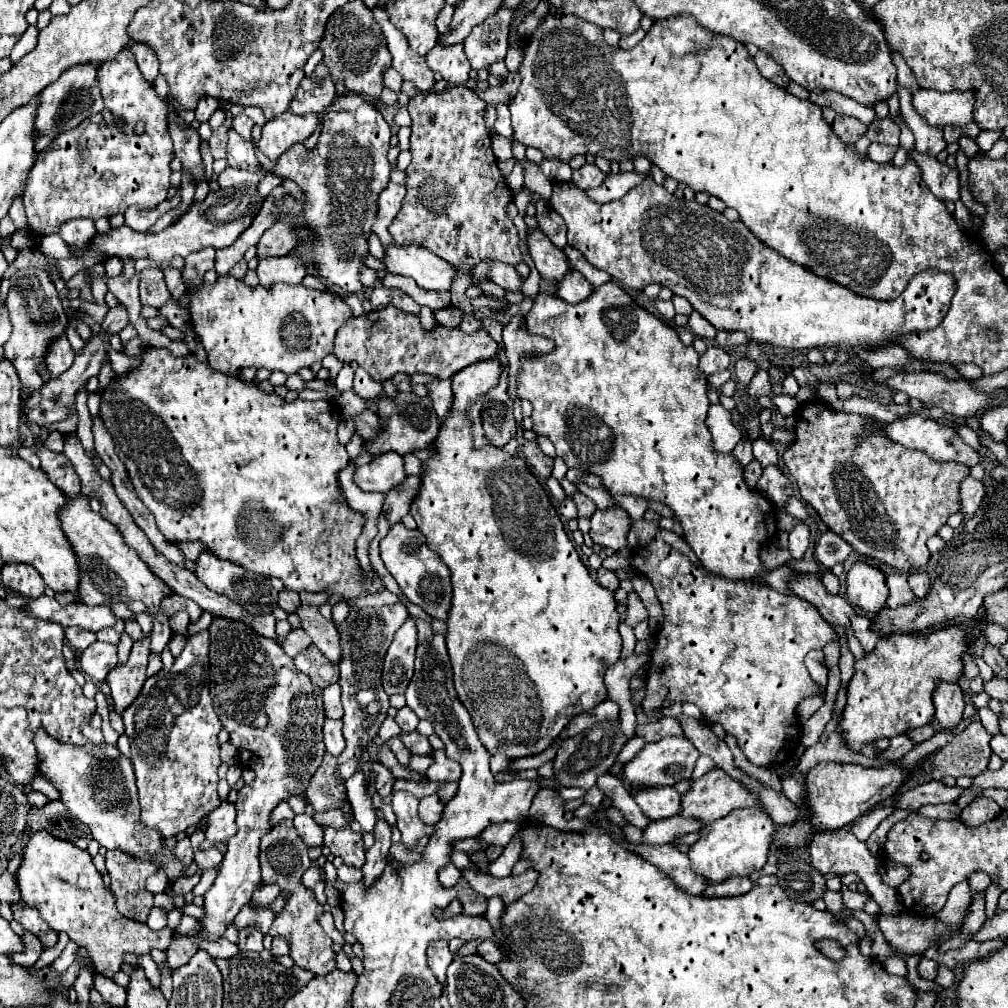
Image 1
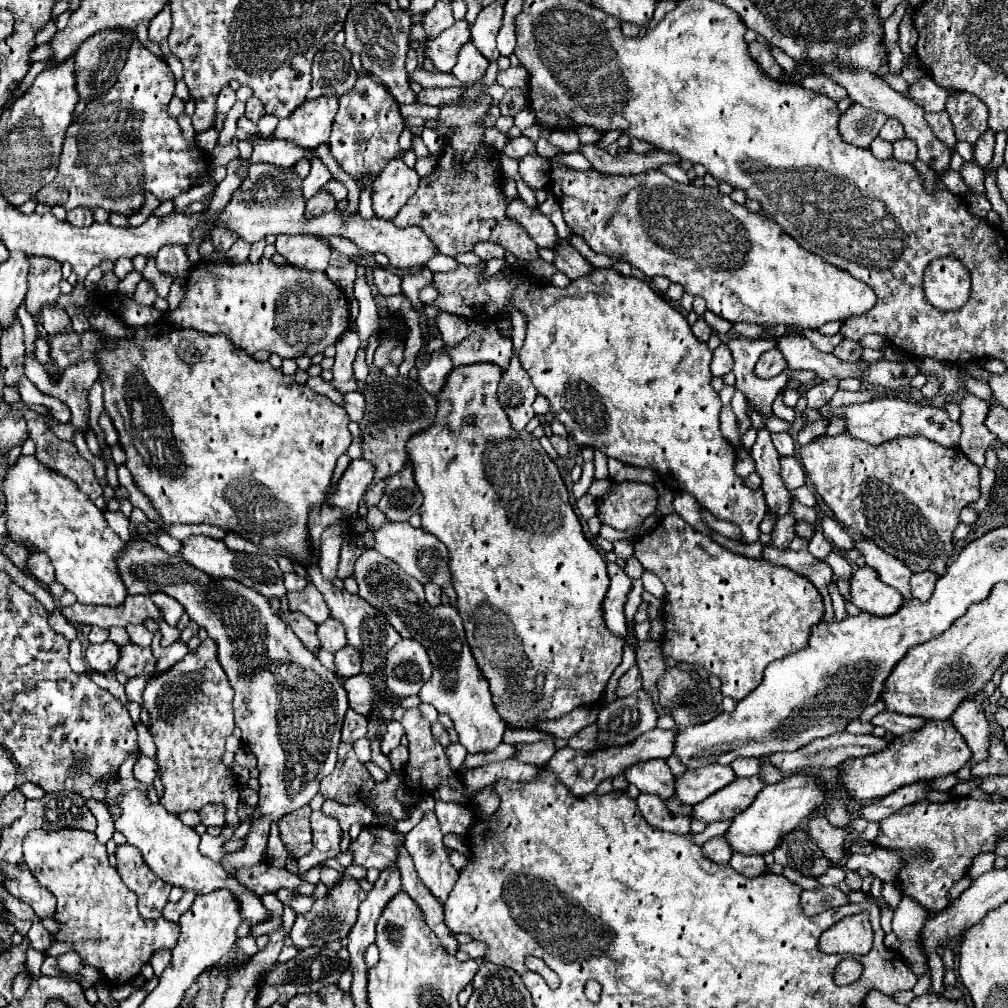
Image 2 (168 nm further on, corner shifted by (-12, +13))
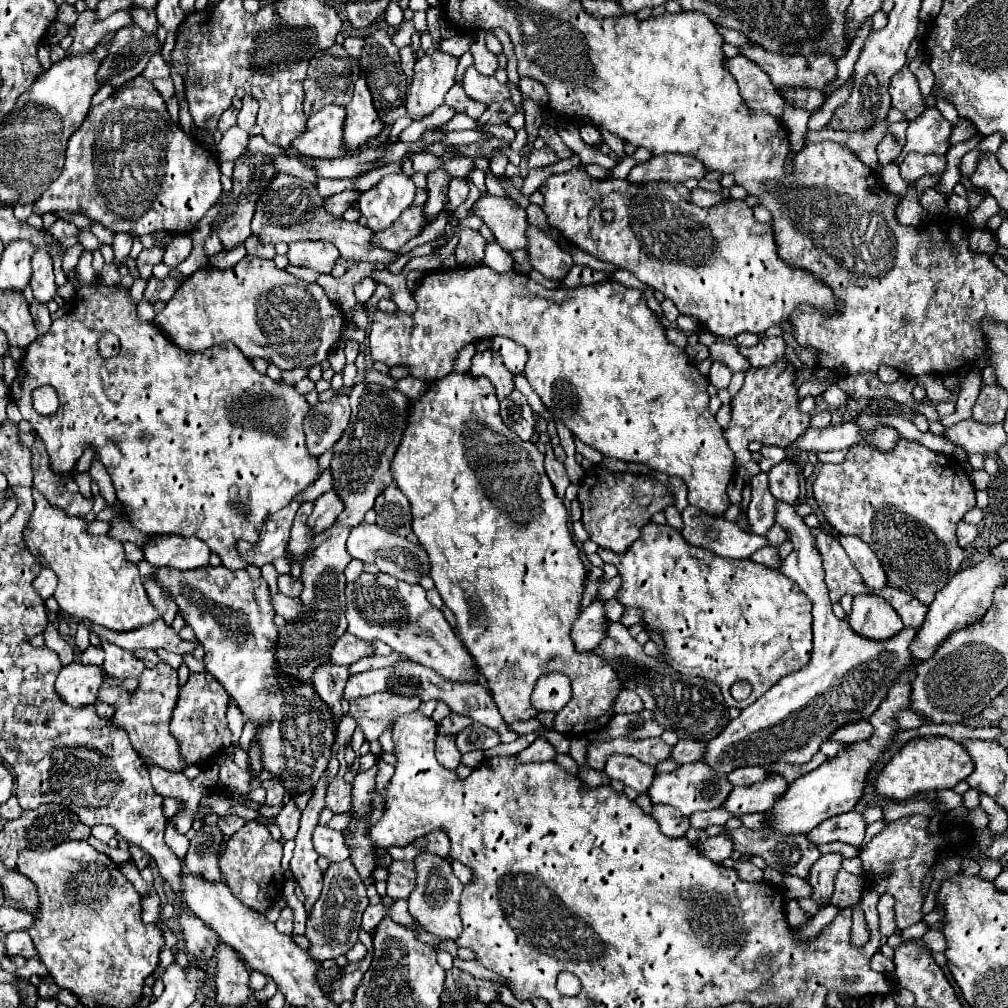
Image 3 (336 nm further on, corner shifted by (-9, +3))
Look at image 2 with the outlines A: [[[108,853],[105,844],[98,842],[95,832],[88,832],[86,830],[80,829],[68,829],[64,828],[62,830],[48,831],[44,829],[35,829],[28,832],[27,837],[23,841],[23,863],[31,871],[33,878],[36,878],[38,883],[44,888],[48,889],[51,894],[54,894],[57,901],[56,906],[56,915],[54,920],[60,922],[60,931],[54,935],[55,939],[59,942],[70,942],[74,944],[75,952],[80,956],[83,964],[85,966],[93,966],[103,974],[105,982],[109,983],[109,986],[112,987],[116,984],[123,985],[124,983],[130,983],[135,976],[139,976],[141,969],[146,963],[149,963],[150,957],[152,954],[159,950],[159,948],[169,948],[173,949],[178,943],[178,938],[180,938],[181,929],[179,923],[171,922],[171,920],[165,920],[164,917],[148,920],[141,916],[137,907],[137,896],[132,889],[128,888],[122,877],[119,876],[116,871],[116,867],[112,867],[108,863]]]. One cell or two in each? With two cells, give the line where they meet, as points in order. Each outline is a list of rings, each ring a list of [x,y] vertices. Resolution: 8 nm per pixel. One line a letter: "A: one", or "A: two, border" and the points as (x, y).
A: one

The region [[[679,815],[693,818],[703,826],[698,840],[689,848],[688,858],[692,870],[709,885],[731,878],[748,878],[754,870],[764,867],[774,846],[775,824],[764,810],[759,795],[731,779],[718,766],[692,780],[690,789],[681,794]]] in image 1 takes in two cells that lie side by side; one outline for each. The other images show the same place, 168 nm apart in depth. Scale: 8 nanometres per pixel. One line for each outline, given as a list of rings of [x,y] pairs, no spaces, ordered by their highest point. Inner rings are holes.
[[[715,766],[712,771],[692,780],[690,789],[681,794],[679,815],[684,818],[693,818],[697,822],[701,822],[702,826],[711,826],[713,822],[728,815],[731,811],[756,806],[763,806],[759,795],[749,791],[743,784],[731,779],[731,776],[725,774],[725,771]]]
[[[763,806],[731,811],[701,829],[698,840],[689,848],[692,870],[713,886],[731,878],[748,878],[754,870],[762,869],[766,864],[774,846],[774,832],[775,824]]]

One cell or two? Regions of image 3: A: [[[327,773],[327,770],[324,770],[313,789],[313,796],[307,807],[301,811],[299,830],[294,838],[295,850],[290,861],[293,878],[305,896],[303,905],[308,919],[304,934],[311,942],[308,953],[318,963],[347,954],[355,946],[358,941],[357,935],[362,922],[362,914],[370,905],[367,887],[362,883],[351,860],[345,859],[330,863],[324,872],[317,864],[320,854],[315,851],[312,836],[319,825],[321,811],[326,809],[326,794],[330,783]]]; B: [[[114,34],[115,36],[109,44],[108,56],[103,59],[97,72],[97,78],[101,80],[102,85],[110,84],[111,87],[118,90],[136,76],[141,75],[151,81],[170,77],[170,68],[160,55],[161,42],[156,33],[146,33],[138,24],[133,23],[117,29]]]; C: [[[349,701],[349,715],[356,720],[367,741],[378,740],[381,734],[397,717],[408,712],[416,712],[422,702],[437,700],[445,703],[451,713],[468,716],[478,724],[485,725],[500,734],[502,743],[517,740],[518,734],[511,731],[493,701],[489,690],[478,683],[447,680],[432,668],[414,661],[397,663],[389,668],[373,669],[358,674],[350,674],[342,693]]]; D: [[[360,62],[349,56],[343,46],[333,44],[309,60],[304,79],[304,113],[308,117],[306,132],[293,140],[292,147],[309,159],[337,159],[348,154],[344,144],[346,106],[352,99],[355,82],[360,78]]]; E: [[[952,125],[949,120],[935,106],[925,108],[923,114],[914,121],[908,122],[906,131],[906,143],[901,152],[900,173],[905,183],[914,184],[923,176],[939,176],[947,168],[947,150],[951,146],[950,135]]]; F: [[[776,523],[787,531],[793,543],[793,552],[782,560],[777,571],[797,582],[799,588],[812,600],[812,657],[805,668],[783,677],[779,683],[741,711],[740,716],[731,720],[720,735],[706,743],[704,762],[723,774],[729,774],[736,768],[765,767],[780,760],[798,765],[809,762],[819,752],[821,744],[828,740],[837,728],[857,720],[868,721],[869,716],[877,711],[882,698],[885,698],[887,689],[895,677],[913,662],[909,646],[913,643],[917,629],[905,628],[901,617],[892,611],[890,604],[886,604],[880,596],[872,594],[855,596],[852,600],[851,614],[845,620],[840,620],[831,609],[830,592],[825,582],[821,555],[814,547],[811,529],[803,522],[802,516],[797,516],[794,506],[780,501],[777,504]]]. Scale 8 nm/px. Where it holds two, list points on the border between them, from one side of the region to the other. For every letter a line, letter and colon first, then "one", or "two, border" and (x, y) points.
A: two, border (323, 872), (321, 875), (320, 894), (314, 902), (308, 917)
B: two, border (159, 55), (155, 54), (146, 63), (141, 74)
C: two, border (421, 700), (416, 695), (381, 691), (349, 701)
D: two, border (345, 107), (328, 103), (308, 117)
E: two, border (944, 155), (936, 153), (921, 154), (911, 151), (902, 159)
F: two, border (846, 618), (848, 625), (853, 631), (872, 640), (887, 639), (900, 631), (903, 626)

